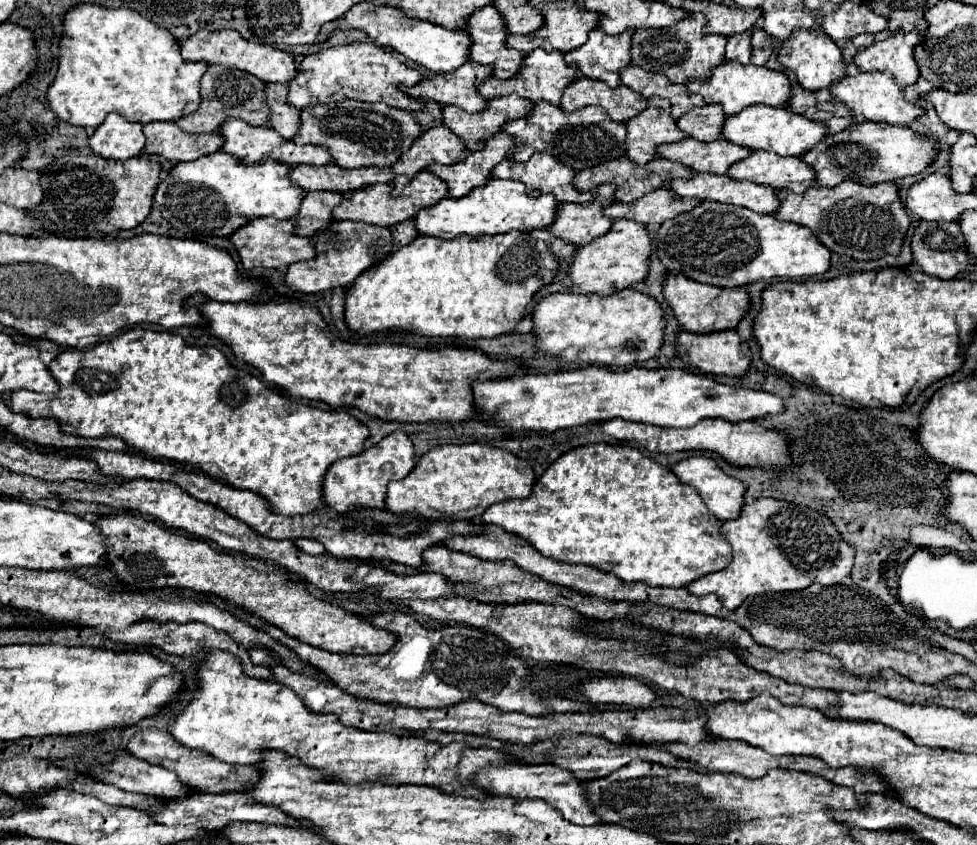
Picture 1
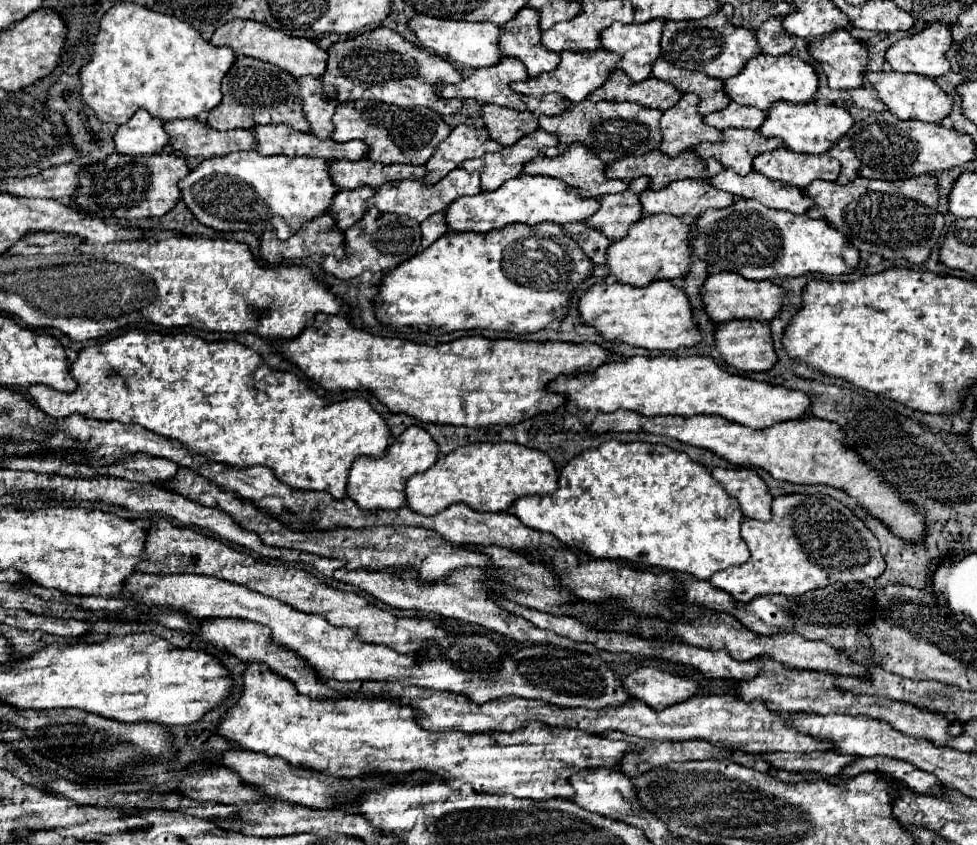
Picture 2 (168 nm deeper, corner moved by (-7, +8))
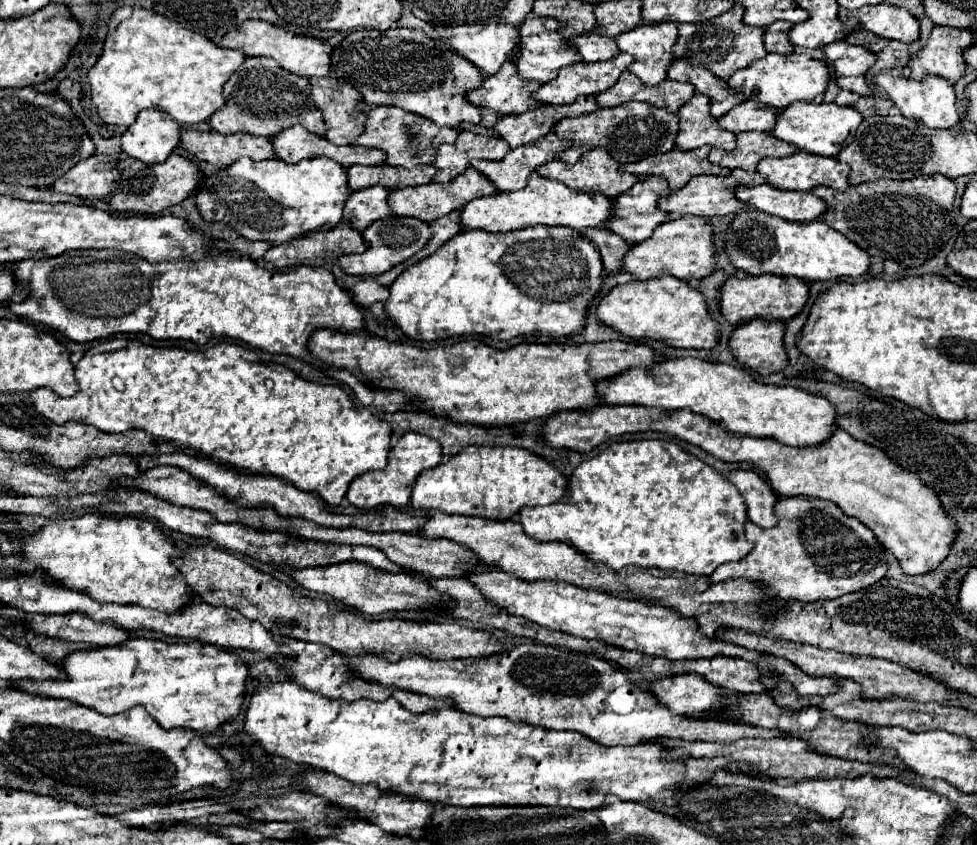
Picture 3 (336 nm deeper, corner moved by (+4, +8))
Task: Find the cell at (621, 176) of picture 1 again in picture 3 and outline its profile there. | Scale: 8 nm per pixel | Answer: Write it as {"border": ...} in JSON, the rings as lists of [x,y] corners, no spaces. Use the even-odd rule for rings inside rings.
{"border":[[[700,146],[696,150],[680,152],[680,150],[670,150],[666,154],[656,154],[650,158],[644,158],[640,162],[632,164],[622,164],[622,172],[638,174],[638,176],[662,176],[670,190],[676,190],[688,182],[688,178],[698,176],[698,174],[730,174],[730,170],[714,166],[708,162],[708,146]]]}

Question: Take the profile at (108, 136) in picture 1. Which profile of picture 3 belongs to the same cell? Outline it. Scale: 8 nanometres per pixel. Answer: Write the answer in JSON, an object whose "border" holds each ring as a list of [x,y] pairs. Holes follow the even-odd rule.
{"border":[[[142,110],[122,134],[122,152],[146,164],[164,162],[178,146],[180,124],[160,110]]]}

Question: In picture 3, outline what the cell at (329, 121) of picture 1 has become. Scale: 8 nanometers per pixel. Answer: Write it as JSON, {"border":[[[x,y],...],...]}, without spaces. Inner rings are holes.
{"border":[[[376,106],[376,108],[368,110],[364,132],[360,136],[356,136],[354,142],[358,146],[370,146],[370,148],[382,150],[386,154],[384,164],[388,164],[388,166],[414,168],[420,164],[432,164],[438,146],[444,142],[452,144],[456,140],[456,136],[458,136],[458,132],[454,128],[436,126],[434,122],[430,122],[428,118],[422,118],[418,114],[406,112],[396,106]]]}

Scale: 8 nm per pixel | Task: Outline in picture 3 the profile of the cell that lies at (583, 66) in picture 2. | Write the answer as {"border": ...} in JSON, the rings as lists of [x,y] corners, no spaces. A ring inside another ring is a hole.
{"border":[[[618,54],[606,62],[568,64],[554,80],[532,92],[532,98],[542,104],[570,104],[578,96],[594,96],[616,84],[618,76],[628,68],[630,62],[632,58],[628,54]]]}

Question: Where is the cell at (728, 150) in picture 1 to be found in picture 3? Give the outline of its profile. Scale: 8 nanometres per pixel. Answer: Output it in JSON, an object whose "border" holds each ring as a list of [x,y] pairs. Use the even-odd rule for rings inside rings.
{"border":[[[740,132],[736,134],[736,148],[732,152],[712,148],[708,154],[708,160],[716,166],[754,170],[760,158],[766,158],[766,156],[780,158],[792,152],[796,152],[794,146],[780,142],[770,132]]]}

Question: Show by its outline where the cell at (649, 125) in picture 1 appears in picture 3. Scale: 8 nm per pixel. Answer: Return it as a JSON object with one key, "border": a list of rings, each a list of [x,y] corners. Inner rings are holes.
{"border":[[[694,94],[678,112],[678,134],[676,134],[676,148],[678,150],[694,150],[702,144],[734,150],[734,134],[720,130],[716,126],[716,118],[710,116],[710,98],[702,94]]]}

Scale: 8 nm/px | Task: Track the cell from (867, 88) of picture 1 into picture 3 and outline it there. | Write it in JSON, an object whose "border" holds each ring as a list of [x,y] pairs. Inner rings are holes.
{"border":[[[874,76],[872,82],[880,86],[894,106],[900,108],[900,114],[906,118],[912,118],[928,128],[954,128],[960,120],[956,110],[956,94],[948,80],[938,76],[926,76],[922,80],[910,80],[910,78],[894,78],[894,76]]]}

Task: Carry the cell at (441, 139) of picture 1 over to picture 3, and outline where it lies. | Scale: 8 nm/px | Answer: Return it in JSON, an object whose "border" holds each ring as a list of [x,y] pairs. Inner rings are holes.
{"border":[[[460,132],[454,144],[442,144],[436,152],[434,166],[438,174],[434,182],[448,182],[462,174],[472,160],[500,160],[510,150],[502,138],[482,136],[474,132]]]}

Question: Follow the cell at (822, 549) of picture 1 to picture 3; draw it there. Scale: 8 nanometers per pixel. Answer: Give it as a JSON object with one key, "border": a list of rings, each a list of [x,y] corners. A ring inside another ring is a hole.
{"border":[[[792,496],[792,498],[778,498],[774,506],[774,514],[778,524],[774,528],[760,528],[752,522],[746,522],[746,538],[754,544],[752,552],[738,562],[722,564],[710,576],[712,582],[724,582],[728,578],[746,578],[764,586],[762,590],[772,596],[774,600],[784,602],[816,602],[822,598],[834,600],[848,592],[862,590],[872,582],[878,582],[886,574],[886,560],[882,558],[880,542],[876,540],[874,532],[864,528],[856,518],[846,516],[834,502],[828,500],[814,500],[806,496]]]}

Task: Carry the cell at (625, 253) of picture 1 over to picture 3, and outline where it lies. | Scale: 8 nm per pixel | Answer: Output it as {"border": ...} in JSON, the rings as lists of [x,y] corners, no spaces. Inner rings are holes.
{"border":[[[680,216],[676,220],[662,222],[650,238],[628,248],[622,258],[622,270],[634,280],[650,280],[670,274],[680,280],[700,280],[714,270],[714,244],[710,236],[712,228],[700,216]]]}

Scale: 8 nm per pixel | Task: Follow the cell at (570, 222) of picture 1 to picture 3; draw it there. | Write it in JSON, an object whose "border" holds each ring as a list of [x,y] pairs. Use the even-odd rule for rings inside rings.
{"border":[[[656,176],[642,178],[628,192],[612,198],[614,200],[614,208],[612,208],[612,216],[606,222],[606,228],[612,230],[614,234],[618,234],[620,238],[624,238],[628,244],[642,242],[644,238],[648,238],[648,234],[652,234],[652,228],[656,228],[658,222],[664,222],[664,218],[668,218],[666,212],[658,210],[658,206],[656,206],[658,198],[668,196],[668,194],[670,194],[668,184],[662,178],[656,178]]]}

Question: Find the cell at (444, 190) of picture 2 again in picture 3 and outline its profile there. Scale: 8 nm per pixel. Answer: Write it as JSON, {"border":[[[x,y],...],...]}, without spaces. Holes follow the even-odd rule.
{"border":[[[470,166],[464,174],[452,178],[446,184],[434,184],[432,182],[432,184],[414,186],[414,188],[390,190],[388,204],[390,204],[392,214],[396,214],[396,216],[412,216],[412,218],[418,218],[418,220],[424,220],[424,222],[432,222],[432,220],[438,220],[438,218],[446,216],[452,210],[460,210],[460,206],[464,206],[466,202],[470,202],[478,196],[490,196],[490,194],[496,194],[496,192],[498,190],[492,186],[492,182],[488,182],[488,178],[484,178],[480,172],[476,172]]]}

